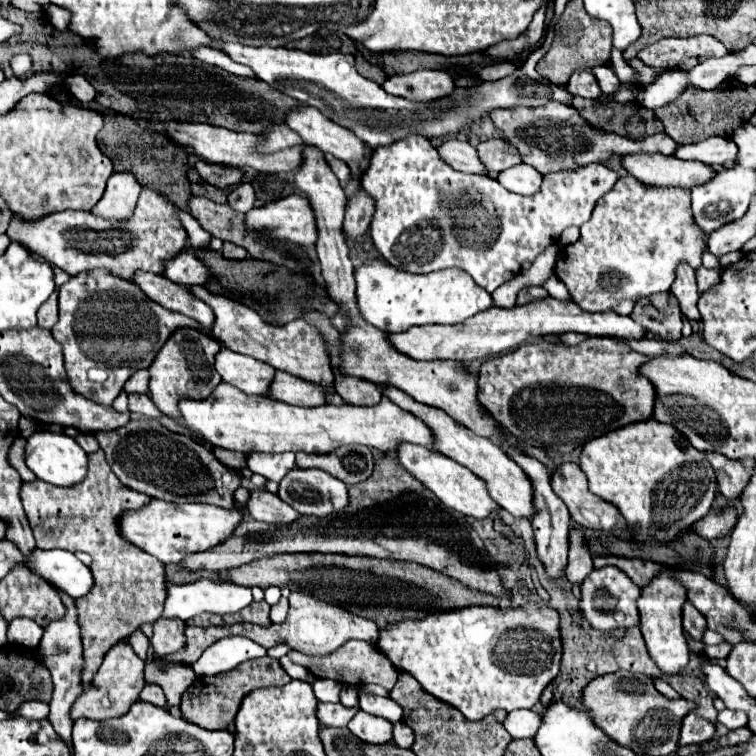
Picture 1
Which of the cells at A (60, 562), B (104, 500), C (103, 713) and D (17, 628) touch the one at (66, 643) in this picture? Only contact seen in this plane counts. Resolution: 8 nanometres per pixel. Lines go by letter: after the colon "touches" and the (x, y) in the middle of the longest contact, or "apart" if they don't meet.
A: touches (67, 593)
B: touches (81, 641)
C: touches (73, 704)
D: touches (40, 638)

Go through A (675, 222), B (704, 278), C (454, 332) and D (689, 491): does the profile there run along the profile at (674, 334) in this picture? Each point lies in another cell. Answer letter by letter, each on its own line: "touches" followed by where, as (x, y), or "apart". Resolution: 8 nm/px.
A: touches (646, 297)
B: apart
C: touches (640, 324)
D: apart

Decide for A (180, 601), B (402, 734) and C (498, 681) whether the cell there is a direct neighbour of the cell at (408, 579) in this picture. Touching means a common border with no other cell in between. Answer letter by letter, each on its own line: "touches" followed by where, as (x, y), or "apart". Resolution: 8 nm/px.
A: touches (239, 584)
B: apart
C: touches (430, 614)

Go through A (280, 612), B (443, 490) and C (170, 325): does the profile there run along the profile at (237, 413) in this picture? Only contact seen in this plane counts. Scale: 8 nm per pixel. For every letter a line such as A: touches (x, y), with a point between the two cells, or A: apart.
A: apart
B: touches (418, 445)
C: apart

